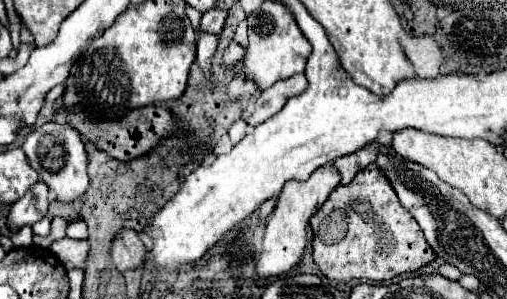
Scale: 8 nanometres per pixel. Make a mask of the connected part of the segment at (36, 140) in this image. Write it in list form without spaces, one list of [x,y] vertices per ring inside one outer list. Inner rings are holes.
[[[43,123],[35,127],[25,137],[25,143],[21,145],[25,151],[31,167],[39,173],[39,177],[49,185],[51,197],[71,203],[77,197],[81,197],[89,187],[89,175],[87,175],[87,149],[81,133],[77,133],[67,123]]]

